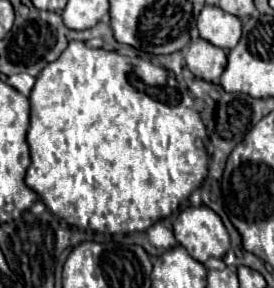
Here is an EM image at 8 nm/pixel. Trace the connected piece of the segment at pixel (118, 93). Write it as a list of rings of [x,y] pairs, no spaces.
[[[71,42],[65,52],[43,68],[43,72],[37,76],[37,82],[31,90],[31,124],[27,130],[27,144],[31,150],[31,166],[25,176],[25,184],[37,192],[41,202],[61,220],[65,220],[69,226],[77,228],[91,228],[93,232],[143,232],[147,224],[153,224],[161,218],[171,216],[181,202],[189,198],[189,194],[201,186],[203,178],[207,176],[207,148],[208,136],[205,134],[205,126],[201,122],[199,112],[195,110],[193,98],[189,98],[187,90],[179,90],[179,84],[175,78],[171,78],[161,66],[155,66],[151,62],[145,62],[141,58],[129,58],[119,56],[117,52],[107,52],[103,48],[89,48],[83,42]]]

